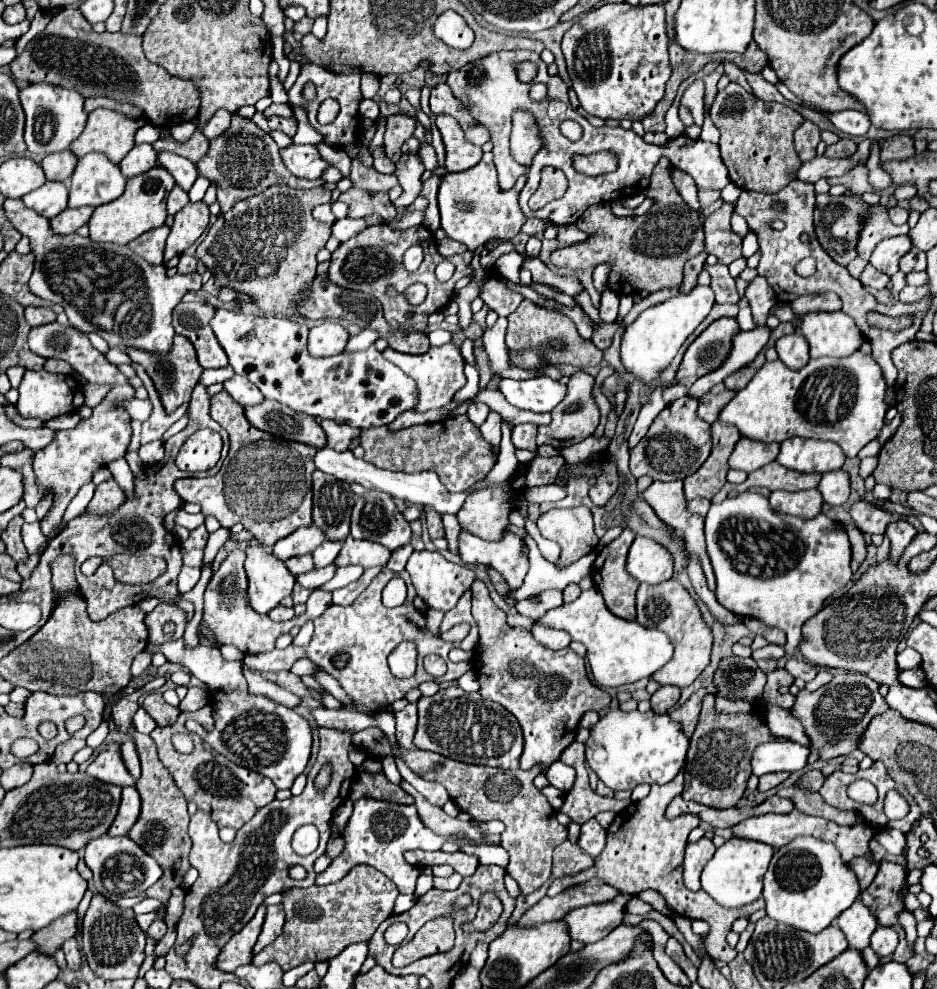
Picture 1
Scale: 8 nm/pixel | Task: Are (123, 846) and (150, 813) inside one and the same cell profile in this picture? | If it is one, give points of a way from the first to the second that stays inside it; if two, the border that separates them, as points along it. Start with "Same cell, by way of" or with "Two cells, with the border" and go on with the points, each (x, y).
Two cells, with the border (128, 835), (129, 838), (132, 838), (134, 841), (137, 841), (137, 844), (140, 844), (141, 848), (144, 848), (151, 856), (154, 856), (160, 865)

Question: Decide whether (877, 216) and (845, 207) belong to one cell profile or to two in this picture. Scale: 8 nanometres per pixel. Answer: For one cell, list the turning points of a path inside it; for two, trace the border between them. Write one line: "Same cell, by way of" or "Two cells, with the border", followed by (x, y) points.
Two cells, with the border (858, 257), (855, 248), (857, 247), (858, 233), (861, 231), (862, 228), (862, 219), (865, 217), (868, 205)

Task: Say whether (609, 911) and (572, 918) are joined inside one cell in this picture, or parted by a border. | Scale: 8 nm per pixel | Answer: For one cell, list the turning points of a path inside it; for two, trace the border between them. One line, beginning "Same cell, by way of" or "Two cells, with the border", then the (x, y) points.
Same cell, by way of (590, 918)

